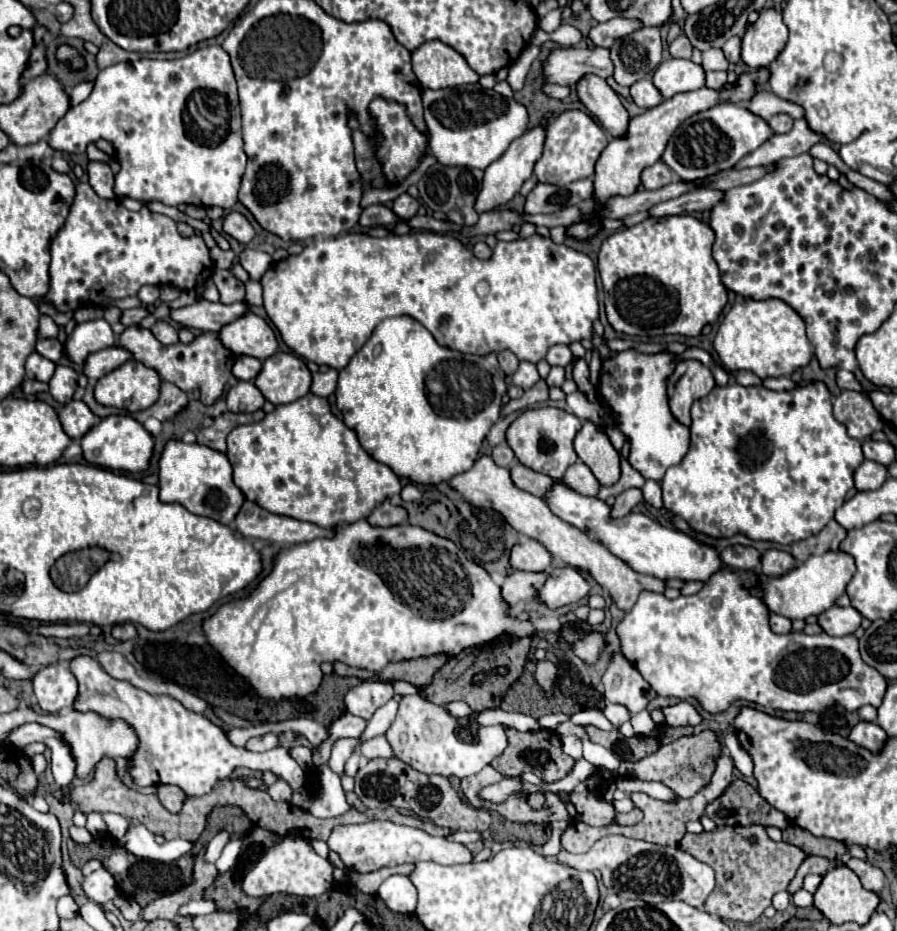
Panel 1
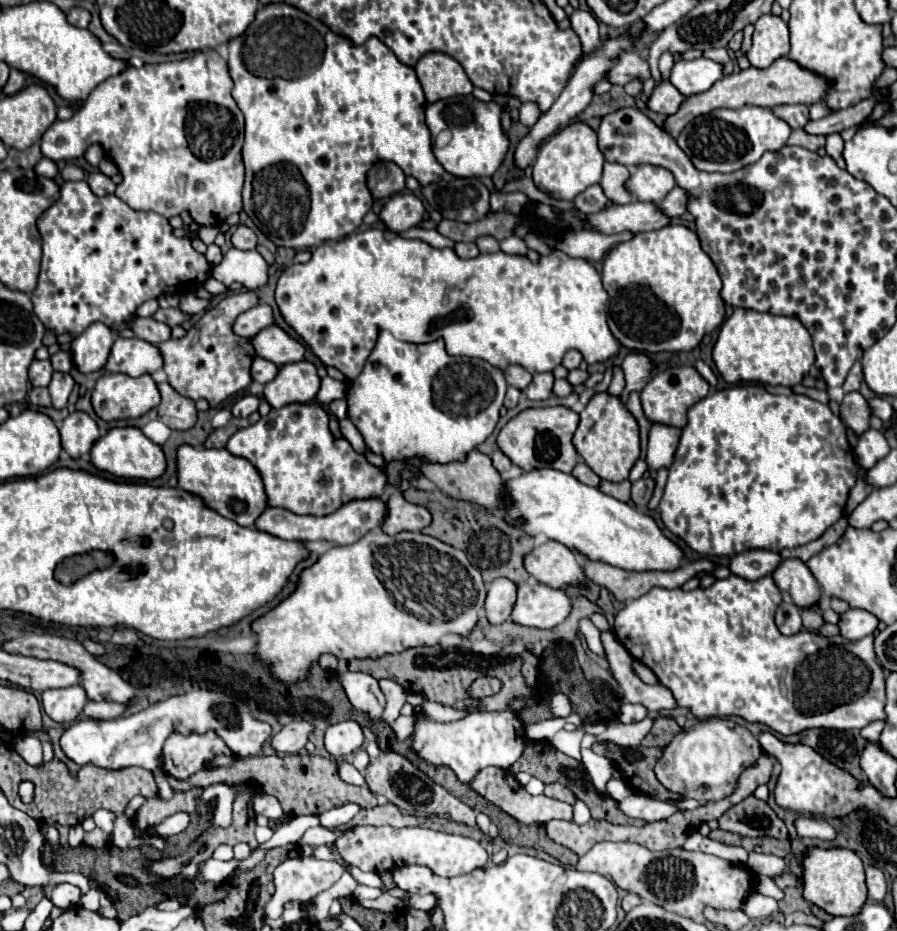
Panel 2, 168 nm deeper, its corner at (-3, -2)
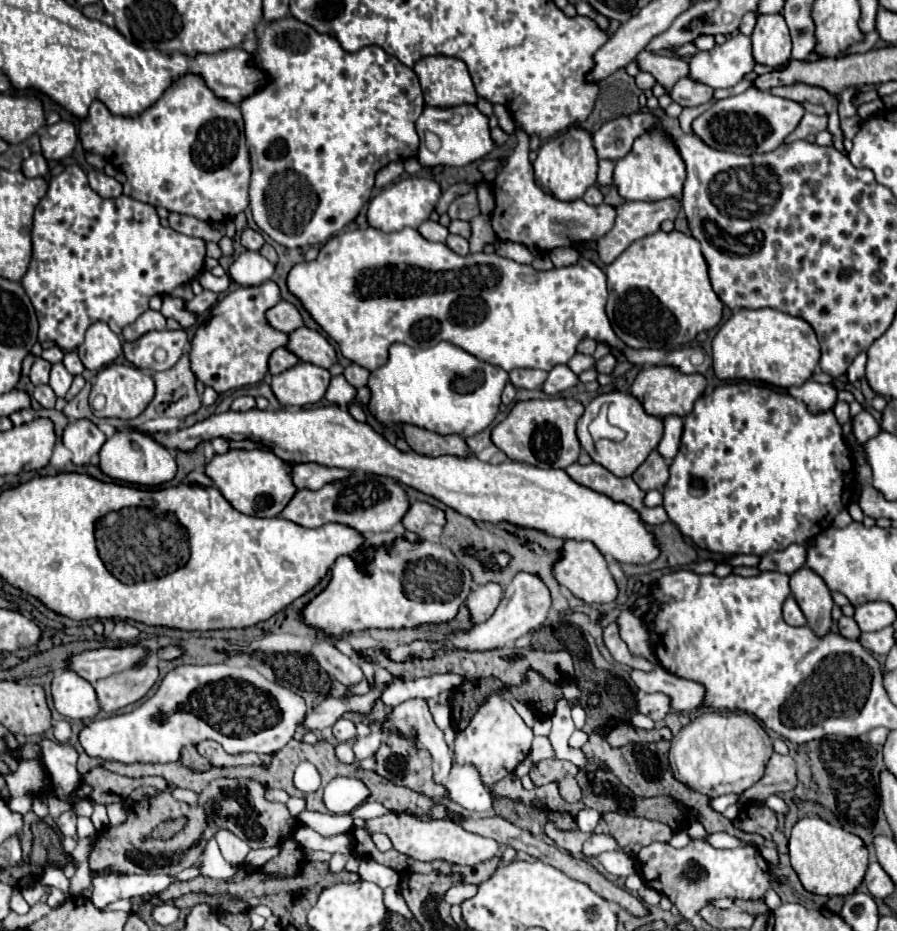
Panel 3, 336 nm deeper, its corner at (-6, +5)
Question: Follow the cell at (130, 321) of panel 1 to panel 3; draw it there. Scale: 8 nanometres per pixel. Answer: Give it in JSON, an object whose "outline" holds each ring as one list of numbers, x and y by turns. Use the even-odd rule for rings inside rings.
{"outline":[[202,291,200,295,196,295,192,301,188,301,188,309,202,315,206,313,214,303,218,301,218,295,214,291]]}

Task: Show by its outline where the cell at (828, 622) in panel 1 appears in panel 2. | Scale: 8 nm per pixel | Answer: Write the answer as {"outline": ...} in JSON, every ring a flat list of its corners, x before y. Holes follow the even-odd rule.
{"outline":[[847,610,845,614,841,614,839,620,839,632,843,638,847,640,861,640,869,634,873,634,873,630,877,628,877,618,871,616,867,610]]}

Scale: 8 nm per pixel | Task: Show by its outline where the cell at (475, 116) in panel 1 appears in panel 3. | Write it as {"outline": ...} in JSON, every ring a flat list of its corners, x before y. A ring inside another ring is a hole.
{"outline":[[460,105,460,107,452,107,452,109,424,107,422,115,416,121,416,129,420,133,420,139,422,139,424,131,434,131,442,143,436,153,430,153,420,145,418,163,424,167,436,167,436,165,462,167,472,161,482,159,484,155,488,155,494,149,494,143,490,139,490,129,488,129,488,117,484,117,474,105]]}

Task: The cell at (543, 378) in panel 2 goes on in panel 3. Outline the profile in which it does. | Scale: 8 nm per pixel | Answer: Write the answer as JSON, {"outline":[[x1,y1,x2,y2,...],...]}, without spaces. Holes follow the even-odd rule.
{"outline":[[556,365,550,373,548,373,548,379,542,387,544,393,548,395,558,395,558,393,564,393,572,387,580,385,580,379,576,373,572,373,572,369,568,365]]}

